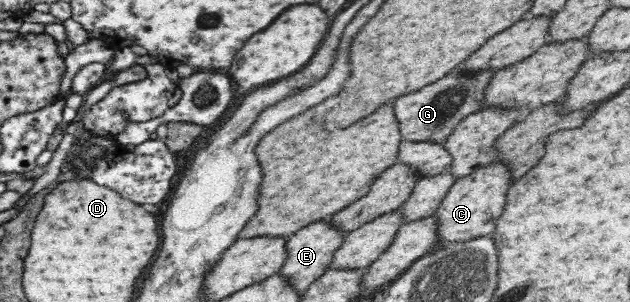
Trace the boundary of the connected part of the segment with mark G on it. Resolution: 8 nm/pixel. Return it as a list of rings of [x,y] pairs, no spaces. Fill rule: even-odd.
[[[488,71],[454,76],[447,74],[430,85],[418,91],[394,99],[389,105],[394,108],[394,118],[400,130],[401,141],[432,142],[435,145],[444,144],[454,128],[470,114],[480,110],[480,101],[484,97],[484,89],[490,83],[493,73]]]

